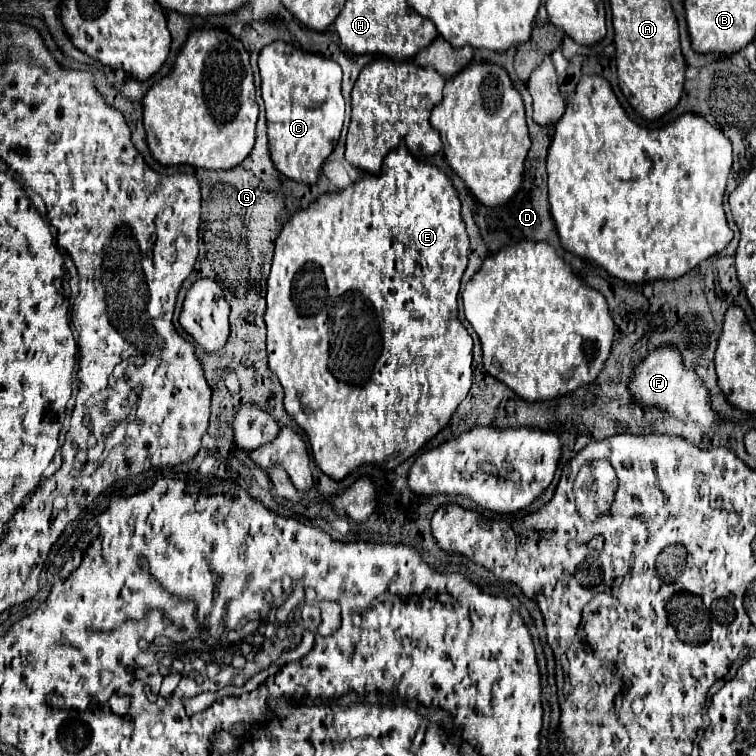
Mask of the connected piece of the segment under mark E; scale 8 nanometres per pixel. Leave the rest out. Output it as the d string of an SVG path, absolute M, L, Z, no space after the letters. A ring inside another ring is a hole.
M399 144L399 148L395 148L395 152L387 156L387 160L383 162L383 170L379 174L363 174L361 180L357 180L345 190L321 194L307 208L297 210L279 232L275 242L273 266L267 278L265 324L269 368L279 378L285 390L287 414L303 428L303 432L309 438L315 464L333 480L341 480L357 466L371 462L377 462L393 470L409 456L413 456L417 450L421 450L423 444L431 440L439 430L443 430L451 414L465 400L471 388L473 338L457 318L457 294L461 276L467 268L467 250L469 238L465 232L465 222L461 218L459 194L453 182L437 166L415 160L407 152L405 144Z

